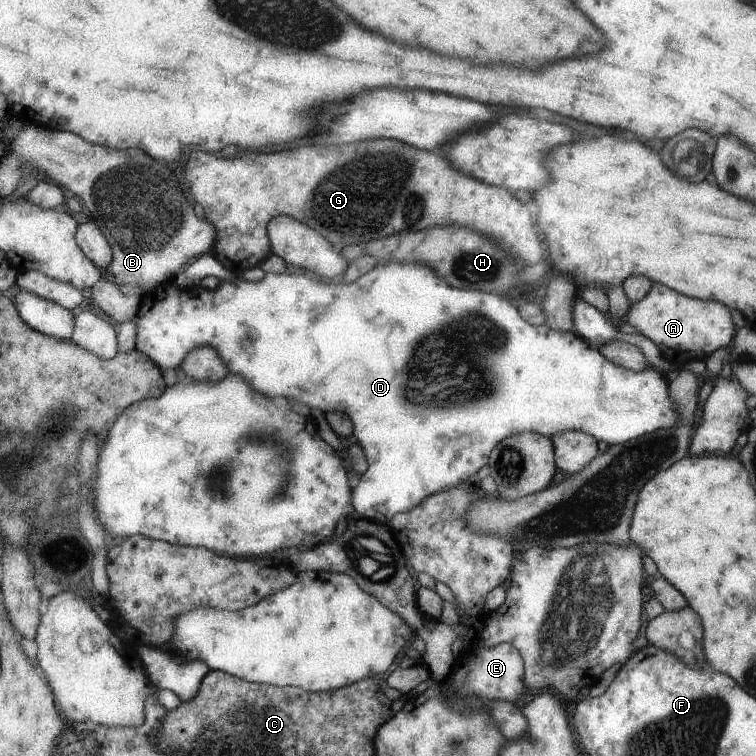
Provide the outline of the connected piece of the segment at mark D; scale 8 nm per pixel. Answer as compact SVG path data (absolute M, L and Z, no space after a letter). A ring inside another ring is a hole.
M385 261L385 264L376 264L369 272L349 284L345 284L345 282L327 284L325 281L313 280L306 274L285 274L284 272L281 274L265 273L261 280L256 282L243 280L239 275L234 275L231 282L219 280L219 284L213 289L203 289L198 285L185 290L183 287L173 287L171 282L160 283L143 296L139 310L131 322L135 324L134 349L152 359L162 371L174 370L180 366L180 362L184 360L188 352L191 352L191 349L196 349L197 346L212 346L223 359L224 365L228 367L228 372L239 374L241 378L245 379L245 382L249 382L249 386L253 386L253 390L259 390L269 396L293 398L297 402L307 404L309 408L313 406L323 412L327 412L327 410L345 412L353 422L353 432L349 440L357 438L359 446L363 448L365 454L369 454L369 458L367 458L369 466L363 474L359 475L359 482L353 488L352 506L359 518L379 525L387 526L391 517L397 513L409 512L431 494L456 487L457 484L465 485L465 480L469 476L473 476L483 464L488 463L488 456L492 449L511 434L532 432L545 436L545 438L551 438L557 433L564 433L565 430L577 430L577 432L589 434L591 438L596 438L597 442L603 440L610 445L632 441L633 438L653 434L657 430L669 430L671 426L677 426L677 422L681 422L677 404L670 397L669 376L662 375L653 367L635 371L617 366L572 331L551 330L545 324L537 326L527 324L505 298L501 298L495 293L457 290L456 287L449 286L432 267L415 264L415 262L401 264ZM487 350L493 352L491 354L493 360L489 364L483 364L479 358Z

